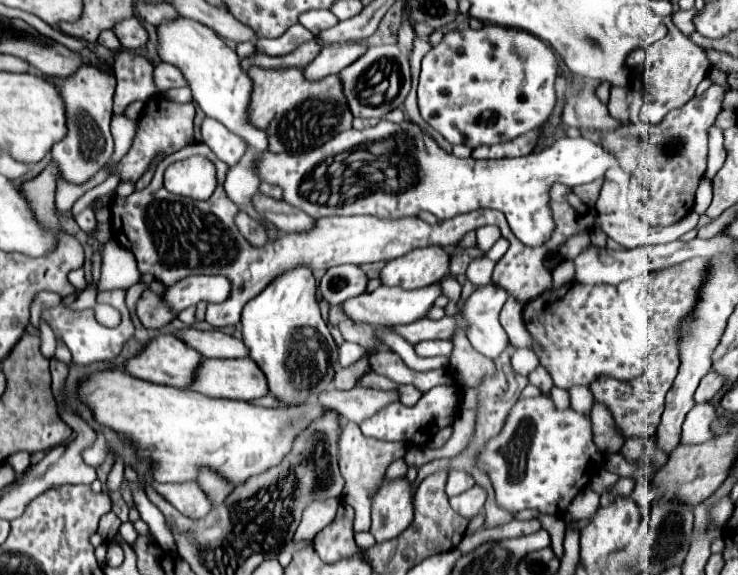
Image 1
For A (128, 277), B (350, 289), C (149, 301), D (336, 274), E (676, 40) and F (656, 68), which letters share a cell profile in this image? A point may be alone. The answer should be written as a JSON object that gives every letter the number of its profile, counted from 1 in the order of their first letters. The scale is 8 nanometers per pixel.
{"A":1,"B":2,"C":3,"D":2,"E":4,"F":4}

